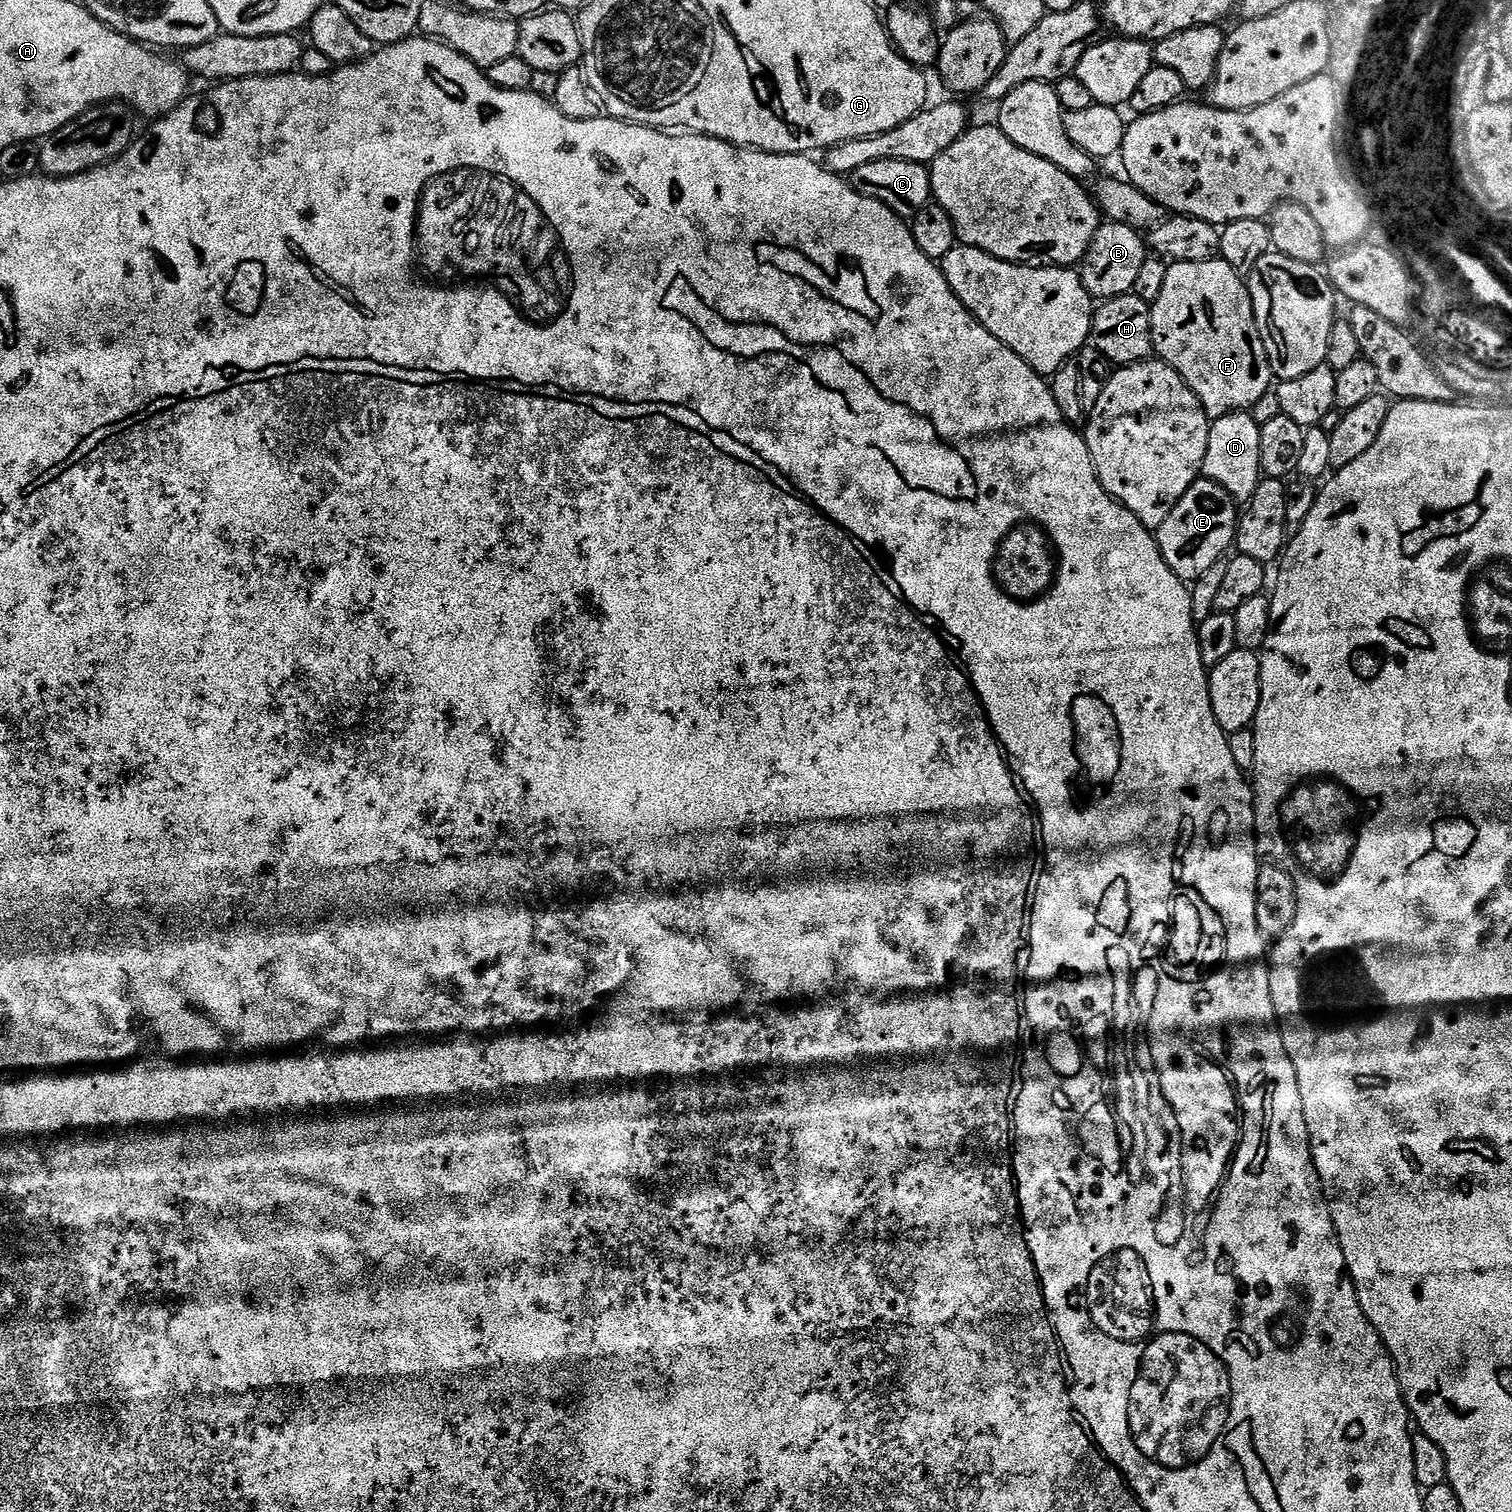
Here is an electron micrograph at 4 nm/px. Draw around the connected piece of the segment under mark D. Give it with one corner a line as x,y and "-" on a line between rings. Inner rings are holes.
1251,411
1231,412
1211,421
1206,442
1206,458
1202,469
1207,479
1213,480
1237,502
1254,498
1262,479
1260,471
1260,425
1254,422

